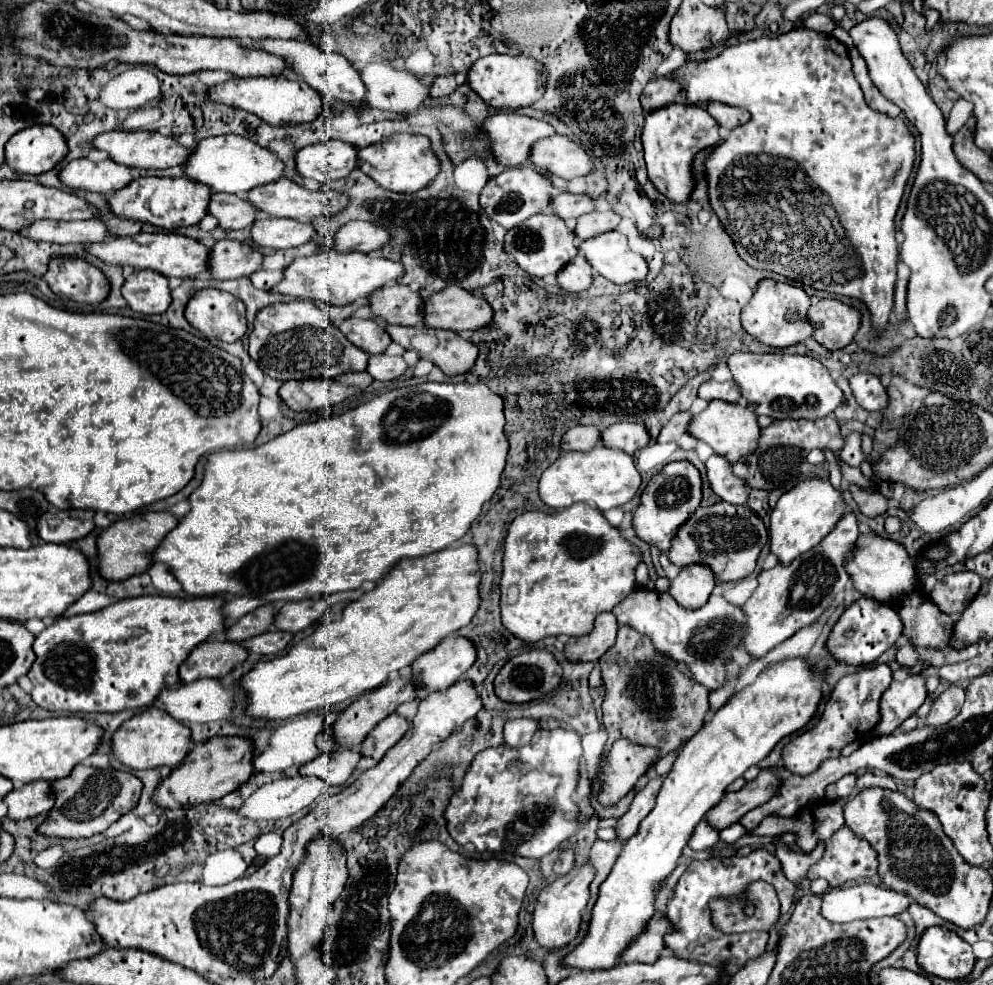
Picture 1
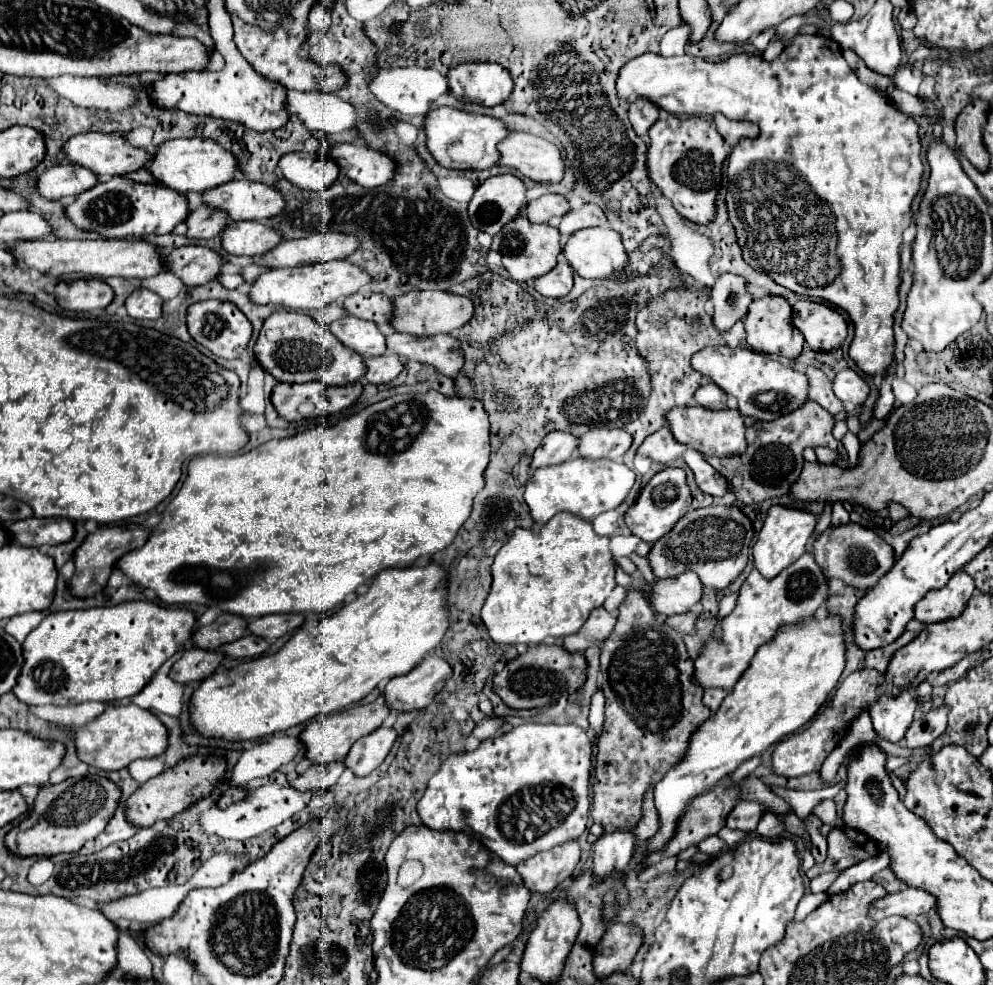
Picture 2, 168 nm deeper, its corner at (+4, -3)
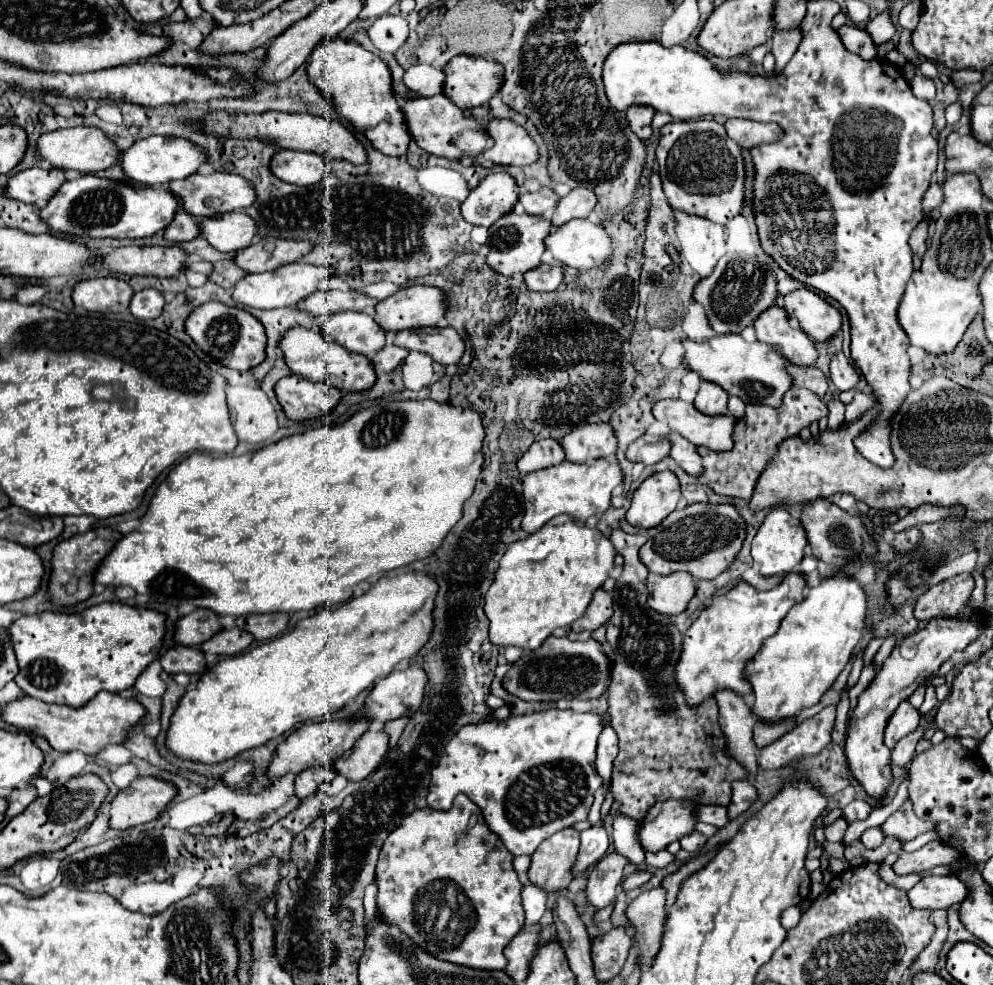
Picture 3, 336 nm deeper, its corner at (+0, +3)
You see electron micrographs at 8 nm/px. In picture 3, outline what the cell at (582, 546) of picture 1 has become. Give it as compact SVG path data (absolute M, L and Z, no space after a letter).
M568 514L548 520L538 532L510 544L486 594L490 642L536 650L554 628L570 626L584 616L592 594L614 568L616 550L600 530L576 524Z

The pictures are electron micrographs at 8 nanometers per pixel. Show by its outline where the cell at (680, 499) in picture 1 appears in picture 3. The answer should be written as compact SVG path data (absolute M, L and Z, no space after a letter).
M662 470L646 478L632 496L632 504L626 512L626 522L634 528L654 528L670 512L676 510L680 500L678 478L670 470Z

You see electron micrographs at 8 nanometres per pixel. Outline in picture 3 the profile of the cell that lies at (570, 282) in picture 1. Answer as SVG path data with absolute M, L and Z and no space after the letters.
M540 264L524 274L524 284L532 292L552 292L560 286L564 270L560 264Z

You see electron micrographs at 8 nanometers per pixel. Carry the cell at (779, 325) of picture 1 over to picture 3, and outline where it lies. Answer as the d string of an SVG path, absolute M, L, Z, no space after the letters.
M772 306L770 312L762 312L754 322L756 336L760 342L776 346L786 362L796 366L814 366L818 352L814 340L802 330L794 330L788 324L788 314L780 306Z

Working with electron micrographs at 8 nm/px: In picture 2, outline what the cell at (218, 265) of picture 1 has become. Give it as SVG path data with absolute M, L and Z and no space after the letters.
M184 246L166 254L166 266L186 286L202 286L220 276L226 260L206 246Z

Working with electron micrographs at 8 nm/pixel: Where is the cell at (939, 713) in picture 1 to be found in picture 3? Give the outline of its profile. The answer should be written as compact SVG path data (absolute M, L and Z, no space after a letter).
M928 722L924 728L914 730L912 734L904 736L904 738L896 744L896 748L892 750L892 764L894 764L894 766L908 766L908 762L912 762L912 758L914 758L914 748L916 748L918 740L924 736L924 730L926 730L930 724L932 724L932 722Z

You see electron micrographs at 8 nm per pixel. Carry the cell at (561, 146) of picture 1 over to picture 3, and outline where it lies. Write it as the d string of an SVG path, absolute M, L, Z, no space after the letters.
M494 118L486 124L486 132L494 138L494 146L472 158L472 166L528 166L538 160L536 144L520 124Z

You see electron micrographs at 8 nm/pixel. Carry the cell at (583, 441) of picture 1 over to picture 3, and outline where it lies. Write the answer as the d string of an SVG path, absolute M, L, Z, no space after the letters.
M538 440L534 442L528 452L518 460L518 470L522 474L534 472L534 470L542 470L542 468L550 468L564 462L564 452L560 442L556 440Z

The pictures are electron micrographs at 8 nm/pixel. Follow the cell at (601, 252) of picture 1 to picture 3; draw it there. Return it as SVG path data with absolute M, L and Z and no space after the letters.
M570 220L546 236L546 250L564 266L588 270L610 260L610 236L600 226L584 220Z

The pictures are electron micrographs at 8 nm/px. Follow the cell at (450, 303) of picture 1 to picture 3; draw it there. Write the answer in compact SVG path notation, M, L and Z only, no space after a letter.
M410 286L378 302L374 320L386 332L400 332L406 328L436 326L444 312L442 290L434 286Z

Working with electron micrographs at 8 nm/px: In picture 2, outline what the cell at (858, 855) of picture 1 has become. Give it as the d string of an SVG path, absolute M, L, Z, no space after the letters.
M848 826L832 828L828 834L828 858L822 864L816 864L806 872L812 880L822 872L842 872L862 860L878 856L880 848L874 840L866 838L862 832L852 830Z

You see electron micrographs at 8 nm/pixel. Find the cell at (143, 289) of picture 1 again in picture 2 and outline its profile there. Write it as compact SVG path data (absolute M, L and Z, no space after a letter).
M136 288L126 298L126 310L136 320L156 320L162 314L162 298L148 288Z

